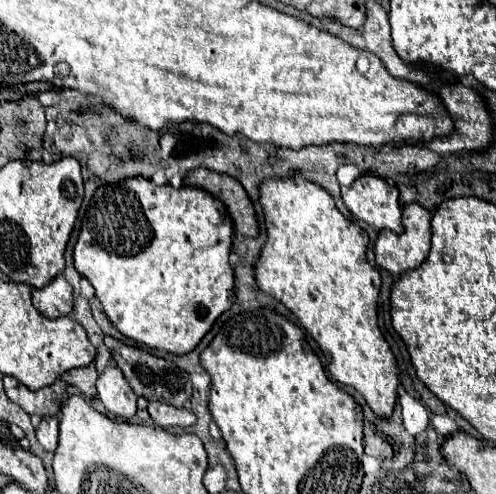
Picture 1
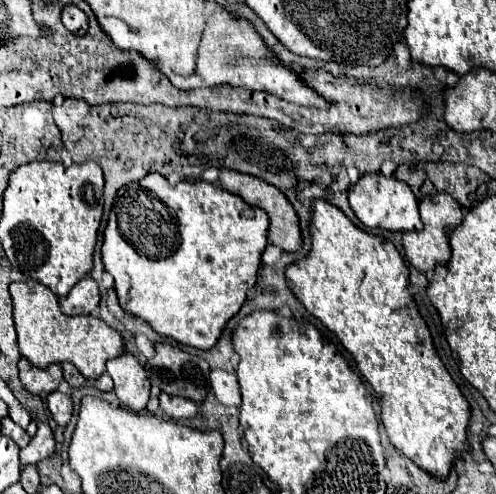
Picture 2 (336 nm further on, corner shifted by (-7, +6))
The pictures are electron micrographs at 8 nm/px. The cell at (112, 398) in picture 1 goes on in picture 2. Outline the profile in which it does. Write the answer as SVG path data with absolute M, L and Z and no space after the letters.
M124 352L106 362L106 372L114 380L114 392L122 406L132 412L142 412L150 398L150 382L142 364Z

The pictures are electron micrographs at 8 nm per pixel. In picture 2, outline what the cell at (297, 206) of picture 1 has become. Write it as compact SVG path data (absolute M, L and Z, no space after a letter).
M324 200L312 202L310 236L310 252L286 268L288 288L314 318L338 336L342 346L352 354L356 368L376 392L380 416L390 442L426 472L436 478L446 478L454 458L460 458L468 450L466 426L470 420L470 406L438 358L430 332L418 314L418 306L406 290L408 266L390 240L356 228L338 206Z

